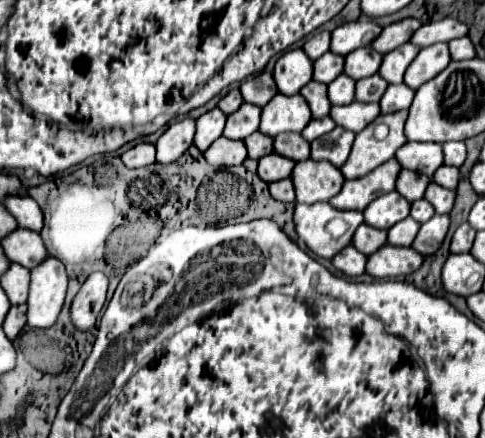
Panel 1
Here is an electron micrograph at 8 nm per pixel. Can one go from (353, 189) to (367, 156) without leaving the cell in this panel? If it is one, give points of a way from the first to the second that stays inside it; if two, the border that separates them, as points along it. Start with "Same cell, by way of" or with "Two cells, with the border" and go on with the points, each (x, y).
Two cells, with the border (345, 180), (361, 178), (368, 174), (368, 172), (374, 171), (374, 168), (377, 168), (380, 164), (395, 159)

